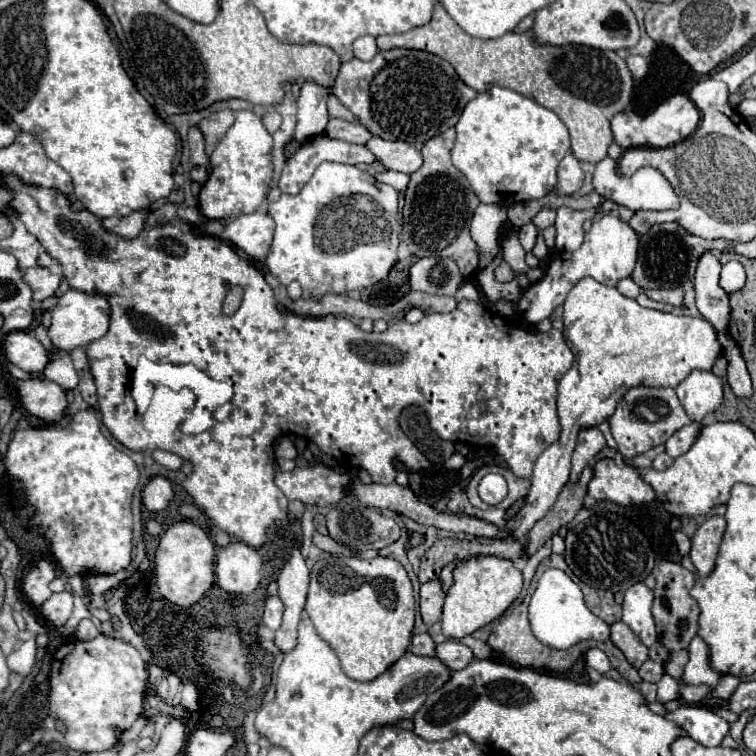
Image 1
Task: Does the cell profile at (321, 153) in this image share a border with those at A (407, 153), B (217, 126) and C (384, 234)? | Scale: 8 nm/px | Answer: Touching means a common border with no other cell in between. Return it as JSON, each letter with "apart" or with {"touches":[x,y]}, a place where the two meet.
{"A":{"touches":[372,153]},"B":"apart","C":{"touches":[314,171]}}

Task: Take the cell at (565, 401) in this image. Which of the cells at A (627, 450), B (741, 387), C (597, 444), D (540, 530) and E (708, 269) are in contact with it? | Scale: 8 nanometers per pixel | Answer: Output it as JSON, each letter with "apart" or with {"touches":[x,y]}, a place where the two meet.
{"A":{"touches":[634,387]},"B":{"touches":[720,343]},"C":{"touches":[574,449]},"D":{"touches":[549,509]},"E":{"touches":[710,322]}}

